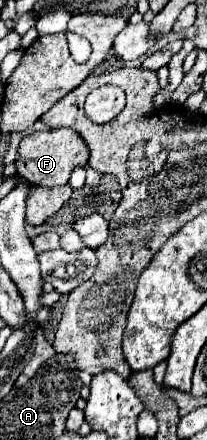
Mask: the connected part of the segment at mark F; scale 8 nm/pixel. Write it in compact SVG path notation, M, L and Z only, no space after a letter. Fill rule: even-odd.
M58 128L58 130L44 130L36 132L32 136L26 136L20 144L20 154L16 158L18 174L26 180L30 180L36 186L64 186L70 180L70 174L78 166L88 164L88 146L80 136L76 136L76 130L72 128Z

